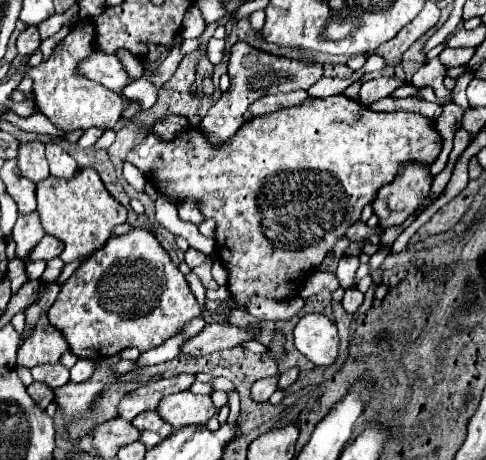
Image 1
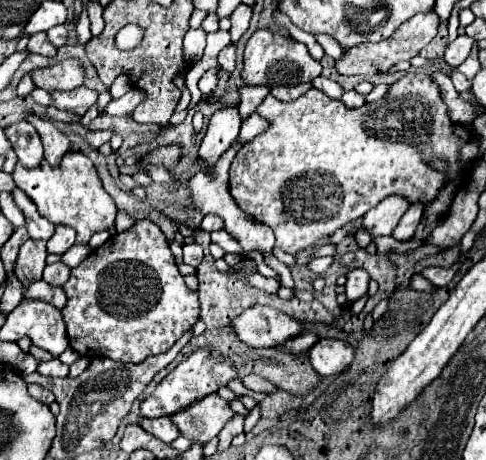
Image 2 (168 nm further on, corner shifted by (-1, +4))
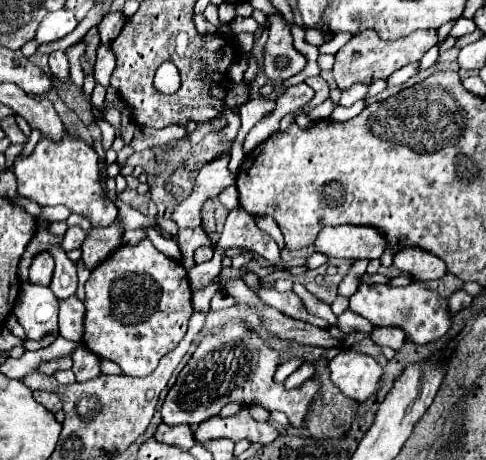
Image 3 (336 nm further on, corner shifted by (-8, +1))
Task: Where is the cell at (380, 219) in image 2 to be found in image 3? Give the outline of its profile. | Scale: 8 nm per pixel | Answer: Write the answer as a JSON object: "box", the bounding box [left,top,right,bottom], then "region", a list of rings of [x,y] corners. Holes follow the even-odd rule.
{"box":[314,227,386,259],"region":[[[328,227],[322,229],[314,241],[314,251],[326,257],[346,259],[378,259],[386,249],[386,239],[370,227]]]}

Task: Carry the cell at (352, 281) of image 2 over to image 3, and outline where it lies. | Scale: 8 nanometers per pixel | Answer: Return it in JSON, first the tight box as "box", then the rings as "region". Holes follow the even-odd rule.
{"box":[350,281,452,345],"region":[[[414,281],[408,287],[362,283],[360,289],[350,297],[350,309],[366,317],[374,327],[400,327],[406,339],[414,341],[416,345],[426,345],[444,337],[452,325],[448,299],[428,289],[424,283],[414,283]]]}

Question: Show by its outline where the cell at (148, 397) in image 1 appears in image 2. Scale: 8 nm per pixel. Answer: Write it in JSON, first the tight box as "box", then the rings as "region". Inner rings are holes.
{"box":[139,348,237,418],"region":[[[201,348],[197,352],[193,352],[187,360],[183,360],[177,368],[173,368],[155,388],[155,392],[145,398],[139,406],[141,416],[145,418],[159,418],[159,416],[171,416],[183,408],[187,408],[189,404],[193,404],[195,400],[217,392],[219,386],[225,386],[227,380],[235,378],[237,372],[235,368],[219,354],[219,352],[211,352],[207,348]]]}

